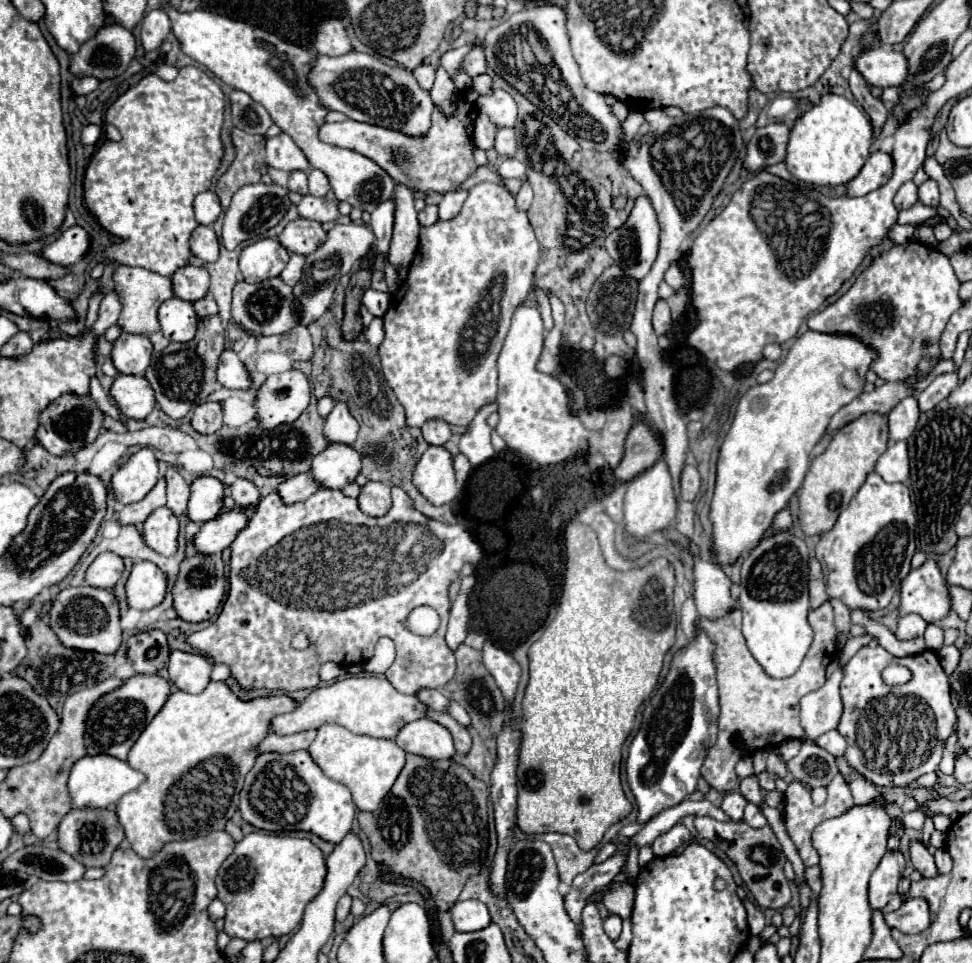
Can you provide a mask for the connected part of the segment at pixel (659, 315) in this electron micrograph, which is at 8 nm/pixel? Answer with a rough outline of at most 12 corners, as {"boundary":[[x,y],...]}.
{"boundary":[[666,300],[654,308],[654,332],[666,334],[670,328],[670,308]]}

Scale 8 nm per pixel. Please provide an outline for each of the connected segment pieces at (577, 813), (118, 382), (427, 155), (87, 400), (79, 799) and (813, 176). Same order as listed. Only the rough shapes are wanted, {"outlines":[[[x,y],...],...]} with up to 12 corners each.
{"outlines":[[[566,526],[528,650],[518,828],[600,844],[674,644],[674,568]],[[118,374],[110,394],[120,412],[146,420],[156,406],[144,376]],[[476,104],[438,106],[424,136],[344,120],[326,144],[356,150],[396,184],[456,190],[476,172]],[[64,394],[42,414],[38,442],[54,456],[90,446],[104,426],[92,396]],[[110,754],[70,770],[74,808],[110,808],[146,776]],[[822,96],[790,132],[786,166],[848,184],[870,156],[870,118]]]}

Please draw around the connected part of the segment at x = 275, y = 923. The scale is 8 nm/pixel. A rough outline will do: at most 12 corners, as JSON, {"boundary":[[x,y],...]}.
{"boundary":[[244,836],[216,876],[224,930],[290,934],[322,892],[308,838]]}

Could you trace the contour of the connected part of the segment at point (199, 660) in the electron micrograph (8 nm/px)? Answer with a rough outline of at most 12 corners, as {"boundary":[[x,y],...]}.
{"boundary":[[174,650],[168,672],[190,694],[206,690],[212,660]]}

